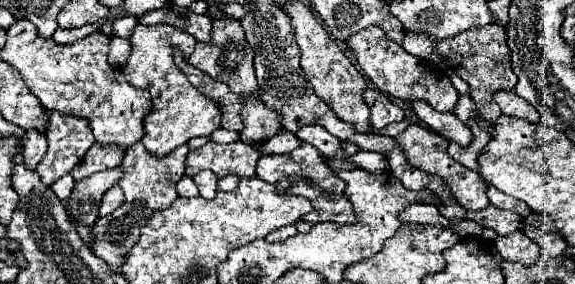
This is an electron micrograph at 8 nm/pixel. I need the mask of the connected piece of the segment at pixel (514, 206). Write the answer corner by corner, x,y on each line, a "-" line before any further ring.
487,185
487,197
489,197
489,201
491,201
495,207
515,211
515,213
519,213
519,215
521,215
521,219
523,219
523,217
527,217
527,213
531,211
523,201
517,201
515,197
509,197
509,195
501,193
495,185

